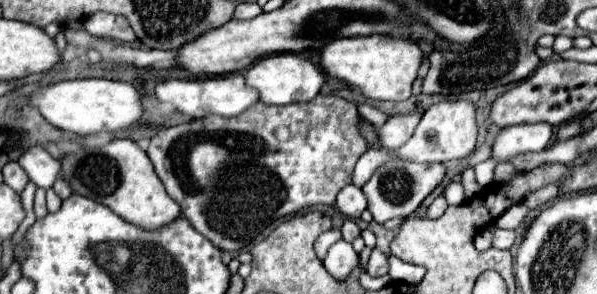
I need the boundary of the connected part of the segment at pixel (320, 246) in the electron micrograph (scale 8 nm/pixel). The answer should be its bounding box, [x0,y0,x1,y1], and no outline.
[315,230,341,260]

